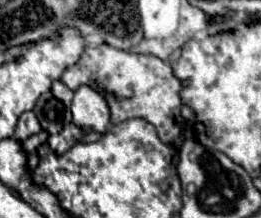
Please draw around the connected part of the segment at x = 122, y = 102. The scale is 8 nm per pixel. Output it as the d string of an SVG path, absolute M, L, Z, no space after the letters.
M107 43L99 47L85 47L79 61L63 73L61 81L67 83L67 87L71 87L73 91L81 83L85 83L103 93L111 109L111 123L121 123L127 119L145 119L157 129L159 139L167 145L173 143L181 133L181 83L173 75L171 67L155 55L127 53Z

